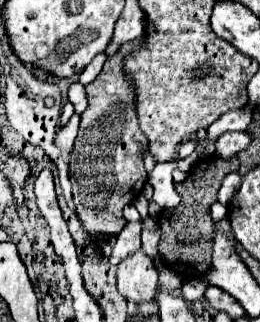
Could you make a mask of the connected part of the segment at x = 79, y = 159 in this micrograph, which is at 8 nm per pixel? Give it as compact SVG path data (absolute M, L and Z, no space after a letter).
M144 37L124 43L116 55L108 57L102 73L86 85L88 107L82 113L80 131L70 157L70 161L74 161L70 183L78 219L84 231L88 231L92 243L98 243L100 235L118 235L122 231L126 225L122 207L136 199L148 179L142 157L142 149L148 147L148 139L138 125L136 85L124 71L124 57L136 51L142 43Z

